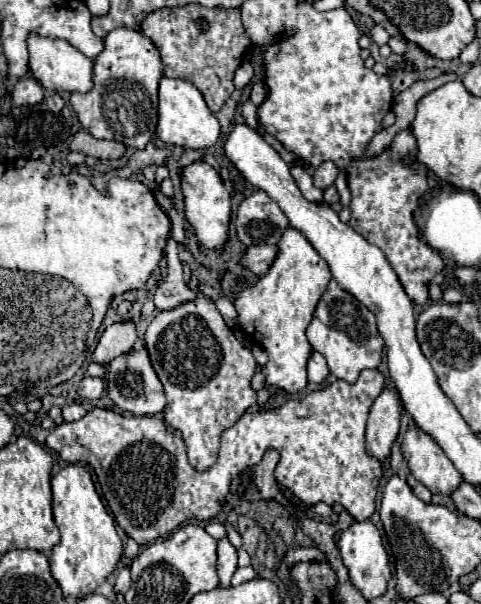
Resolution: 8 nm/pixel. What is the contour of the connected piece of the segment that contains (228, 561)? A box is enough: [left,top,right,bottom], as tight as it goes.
[218,536,238,588]

